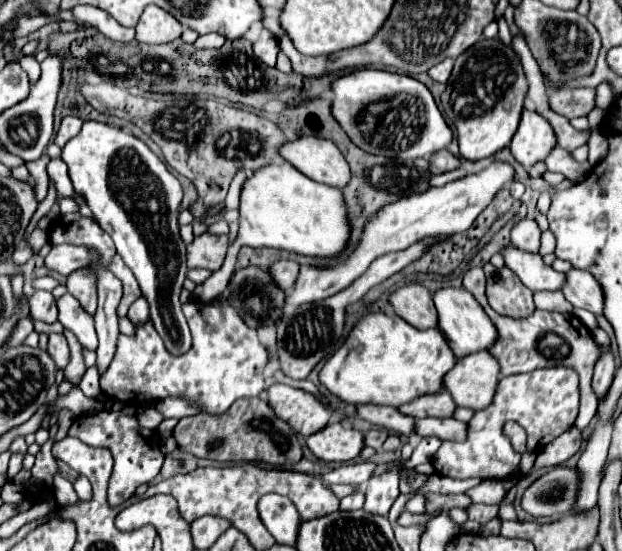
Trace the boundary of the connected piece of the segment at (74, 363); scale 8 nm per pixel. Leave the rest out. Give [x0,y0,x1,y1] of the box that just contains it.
[64,329,86,385]

